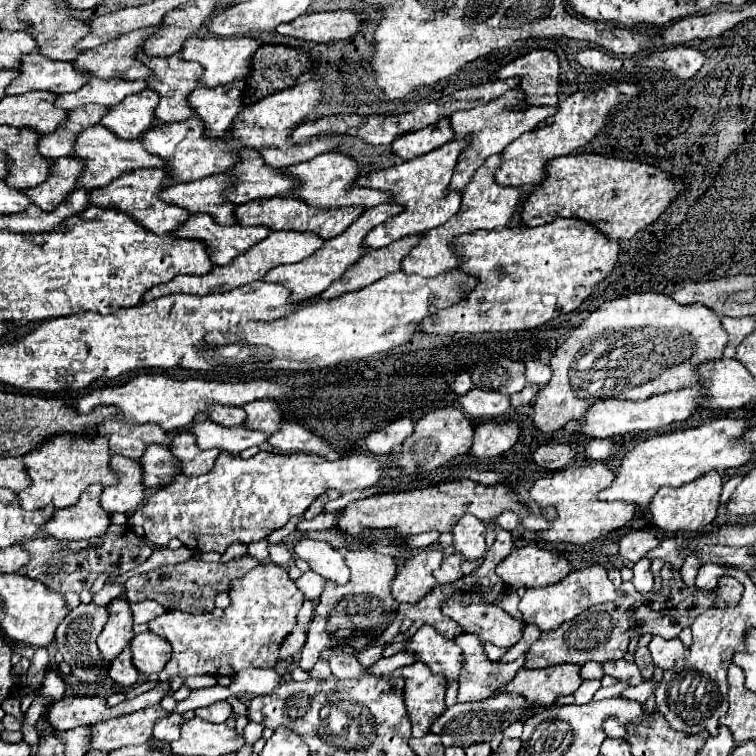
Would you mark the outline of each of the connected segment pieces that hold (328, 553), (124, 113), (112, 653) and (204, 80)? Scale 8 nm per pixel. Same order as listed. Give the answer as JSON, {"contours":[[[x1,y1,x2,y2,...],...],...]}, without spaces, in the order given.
{"contours":[[[305,538,293,548,293,552,297,558,305,560,311,566,311,570,317,572,319,576,323,576,335,584,349,582,349,568,345,564,343,552,333,548,331,544]],[[145,88,143,92,125,98,125,102,111,106,99,124,107,126,117,138,135,140,151,128,153,106,157,106,157,94]],[[117,598,109,604,109,620,97,638,101,662,105,666,111,664,117,658,117,654,121,654,121,650,129,646,133,636,135,634,133,634,133,618,129,602]],[[193,36,181,46,181,58,199,62,203,66,203,74,199,78,201,86,215,88,215,86,225,86,233,80,241,80,245,70,249,70,249,54,253,54,253,50,257,50,259,46,261,46,261,42,253,40,253,38,217,38,217,36,199,38,199,36]]]}

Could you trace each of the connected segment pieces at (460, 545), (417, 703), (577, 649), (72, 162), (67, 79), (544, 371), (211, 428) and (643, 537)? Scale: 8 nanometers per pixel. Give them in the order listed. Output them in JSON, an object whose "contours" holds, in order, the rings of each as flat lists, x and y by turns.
{"contours":[[[465,514,453,528,453,550,465,560,479,560,485,554,485,524]],[[423,662,399,668,393,674,401,674,405,682,405,706,413,722,413,736,421,738,429,732,435,718,439,718,445,706,447,678,443,674,433,674]],[[669,564,661,570,663,590,659,596,653,594,639,594,633,590,631,584,623,584,617,600,593,606,581,618,573,618,573,622,561,624,557,630,543,632,537,642,531,644,531,648,525,652,525,664,523,668,547,668,555,664,585,664,589,660,593,662,613,662,621,660,627,652,627,644,631,638,641,634,661,636,661,638,677,638,679,632,693,624,693,620,707,608,719,606,737,606,743,596,743,584,731,576,723,576,719,580,717,594,699,592,697,588,687,588,679,572,673,572]],[[57,158,49,166,49,178,35,188,27,188,25,194,31,204,51,212,65,200,67,194,73,192,77,174,81,174,81,162,77,162,77,158]],[[31,52,19,60,19,76,7,86,5,96,17,96,31,90,47,90,55,94,75,92,89,78,89,74,77,74,71,62,53,62,39,52]],[[529,360,529,362,525,362,525,366,527,366,525,376,527,376,529,384,543,388,551,380,551,368,547,364,543,364,539,360]],[[211,420,193,424,189,428,189,432,197,438,197,446,201,446,201,448,219,448,219,450,235,452,235,454,239,454,251,446,261,446,269,440,269,436,265,432,249,430,245,426,225,428,225,426,217,426]],[[631,530,623,538,619,538,619,554,631,562,637,562,657,546,659,540,647,530]]]}

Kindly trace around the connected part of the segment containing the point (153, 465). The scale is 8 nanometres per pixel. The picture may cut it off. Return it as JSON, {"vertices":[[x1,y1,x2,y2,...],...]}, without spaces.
{"vertices":[[149,446,149,450,145,450,145,458,141,458,141,464,143,482,153,490,169,486,179,474,179,460,165,446]]}

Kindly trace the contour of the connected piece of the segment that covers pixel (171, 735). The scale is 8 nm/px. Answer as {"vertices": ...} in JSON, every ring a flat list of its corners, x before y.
{"vertices":[[171,714,171,716,167,716,155,724,153,738,161,740,161,742,173,742,179,738,179,728,181,728,181,716]]}

